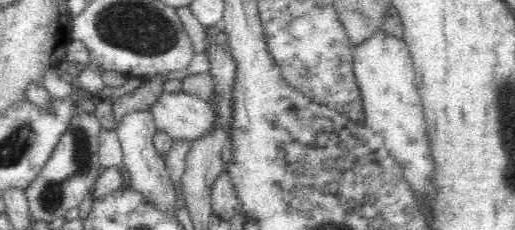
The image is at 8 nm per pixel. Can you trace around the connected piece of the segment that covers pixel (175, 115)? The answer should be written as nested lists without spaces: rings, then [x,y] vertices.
[[[182,90],[163,91],[148,111],[152,113],[157,130],[167,132],[173,140],[196,140],[214,126],[208,102]]]

